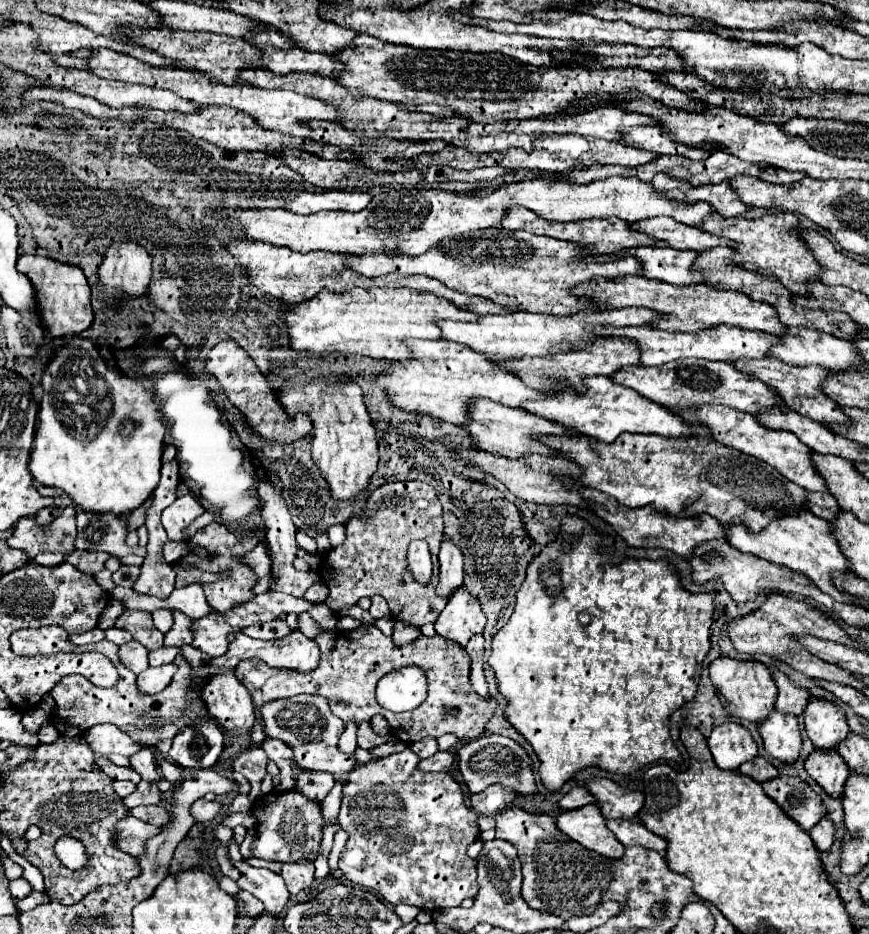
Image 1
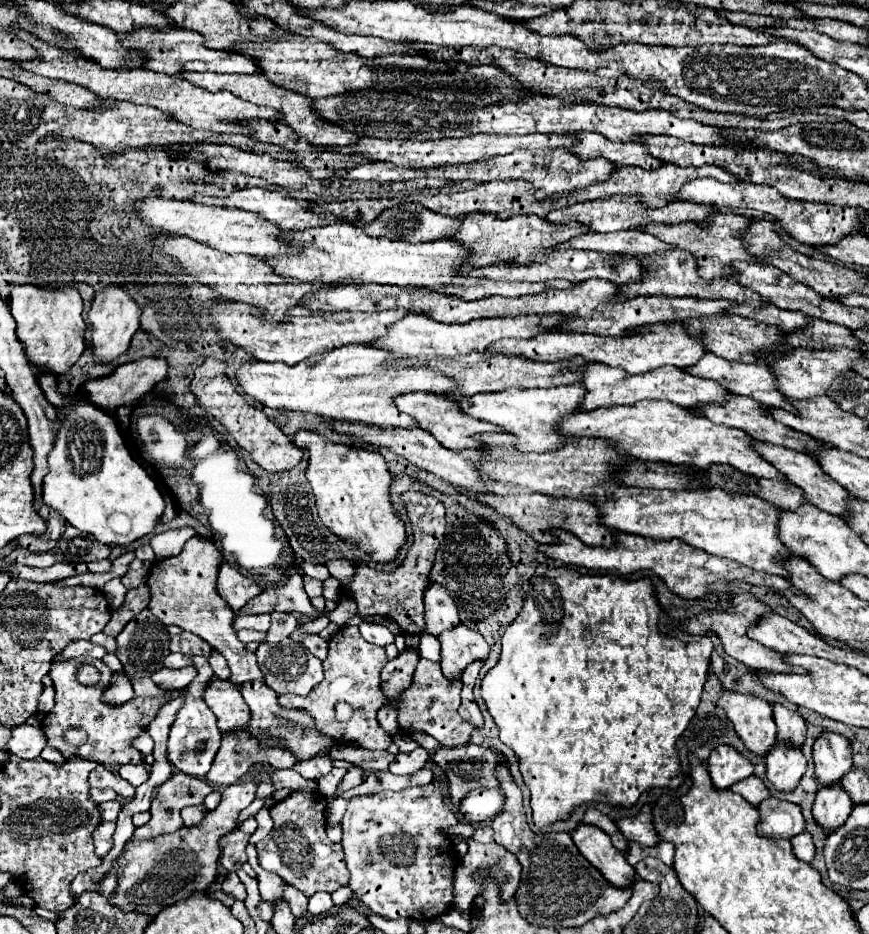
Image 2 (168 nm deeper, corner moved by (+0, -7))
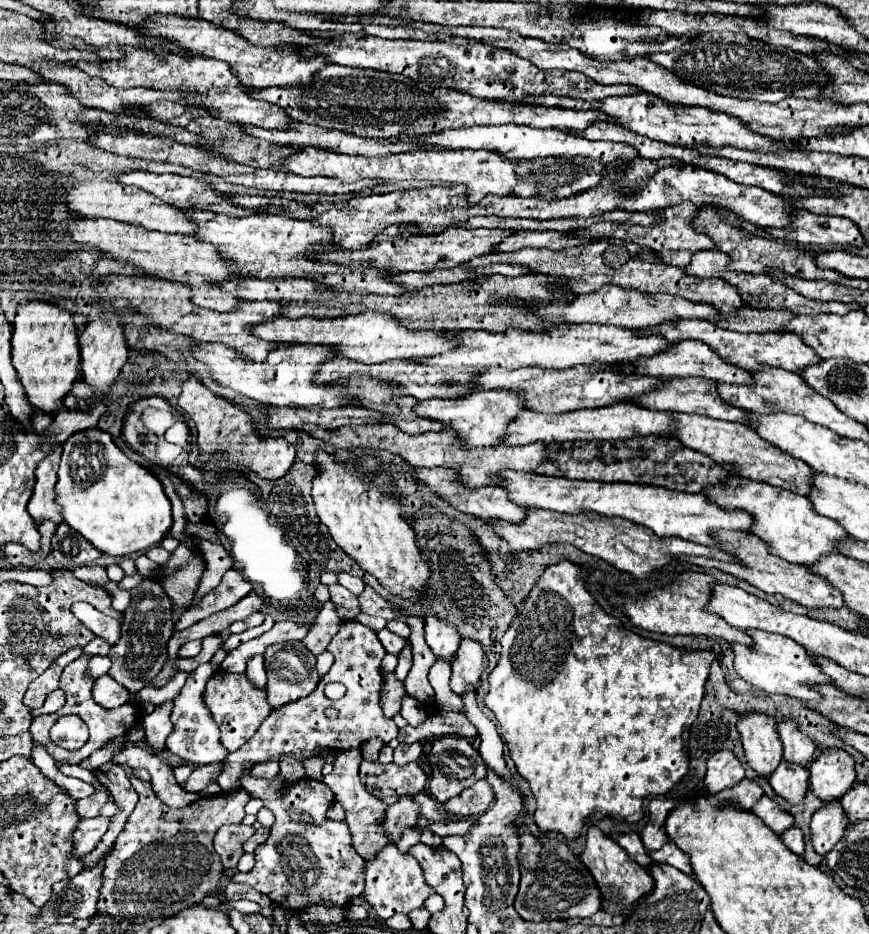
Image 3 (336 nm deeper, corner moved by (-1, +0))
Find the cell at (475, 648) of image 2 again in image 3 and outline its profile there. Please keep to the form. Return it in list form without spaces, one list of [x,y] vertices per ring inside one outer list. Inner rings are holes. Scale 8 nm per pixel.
[[[461,639],[457,653],[453,655],[453,675],[451,675],[451,689],[461,695],[469,685],[475,689],[479,687],[479,677],[487,665],[485,649],[475,639]]]

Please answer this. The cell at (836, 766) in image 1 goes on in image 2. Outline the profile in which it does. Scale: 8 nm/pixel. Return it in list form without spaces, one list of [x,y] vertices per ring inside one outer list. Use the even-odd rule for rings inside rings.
[[[840,784],[824,786],[816,794],[816,802],[812,808],[812,816],[816,824],[824,830],[824,834],[832,834],[834,828],[840,828],[852,812],[852,802],[846,792],[842,792]]]

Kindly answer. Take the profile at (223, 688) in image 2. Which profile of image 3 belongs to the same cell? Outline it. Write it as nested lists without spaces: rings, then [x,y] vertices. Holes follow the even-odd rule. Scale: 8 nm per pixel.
[[[215,671],[215,675],[207,681],[207,689],[203,693],[205,705],[211,711],[213,719],[217,721],[221,729],[221,743],[223,747],[233,753],[237,751],[243,743],[247,743],[255,731],[259,729],[261,721],[269,715],[271,705],[267,703],[267,693],[253,689],[247,681],[245,675],[241,673],[227,673],[227,671]]]

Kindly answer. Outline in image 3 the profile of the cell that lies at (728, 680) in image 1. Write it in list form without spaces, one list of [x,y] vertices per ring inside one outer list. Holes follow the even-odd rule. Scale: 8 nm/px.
[[[759,711],[741,713],[737,721],[737,731],[745,749],[747,763],[759,773],[769,777],[777,769],[783,757],[783,745],[777,733],[777,721]]]

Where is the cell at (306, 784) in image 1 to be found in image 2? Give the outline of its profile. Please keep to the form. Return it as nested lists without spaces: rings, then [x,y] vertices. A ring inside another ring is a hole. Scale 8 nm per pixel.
[[[272,770],[270,784],[274,786],[274,790],[280,790],[280,788],[290,788],[290,790],[300,790],[300,792],[318,790],[318,786],[314,782],[304,780],[296,770]]]

